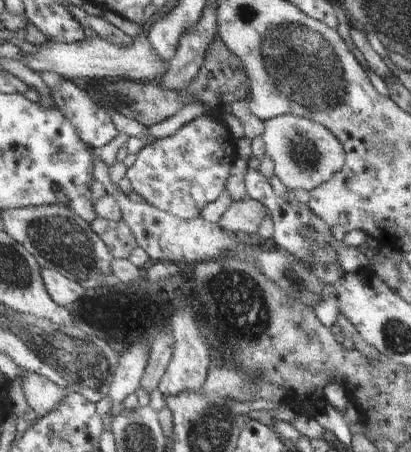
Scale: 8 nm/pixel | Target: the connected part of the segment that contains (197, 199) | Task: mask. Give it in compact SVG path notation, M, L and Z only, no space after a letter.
M211 116L199 117L195 121L182 126L173 136L157 140L155 144L148 144L136 156L136 161L126 172L132 190L136 192L145 203L163 209L183 220L195 220L201 217L201 210L219 200L227 190L227 180L231 176L231 168L239 158L237 139L229 132L224 122Z

